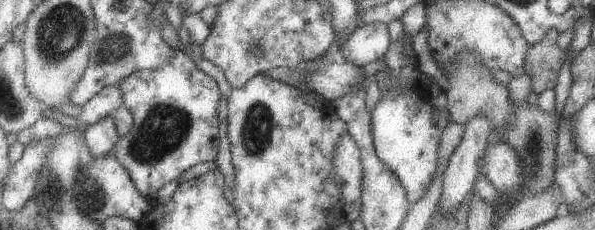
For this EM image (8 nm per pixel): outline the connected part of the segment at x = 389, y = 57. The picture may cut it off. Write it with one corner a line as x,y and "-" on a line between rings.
403,36
390,42
380,59
384,63
383,72
387,75
389,87
380,92
379,101
370,112
370,137
376,157
396,176
411,205
425,192
432,179
438,141
448,119
439,91
434,91
429,99
422,99
414,91
418,78
422,83
426,83
426,79
417,70
417,63
408,60
407,43
410,41

